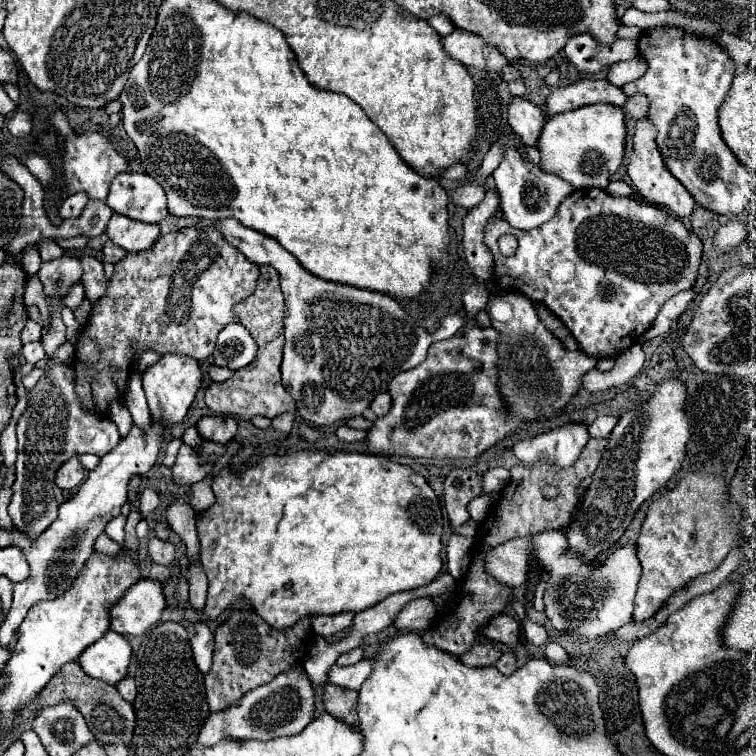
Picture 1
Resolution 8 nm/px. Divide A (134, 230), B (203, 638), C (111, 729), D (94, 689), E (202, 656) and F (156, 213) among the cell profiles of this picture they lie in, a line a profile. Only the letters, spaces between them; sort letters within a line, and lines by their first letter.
A
B E
C D
F

